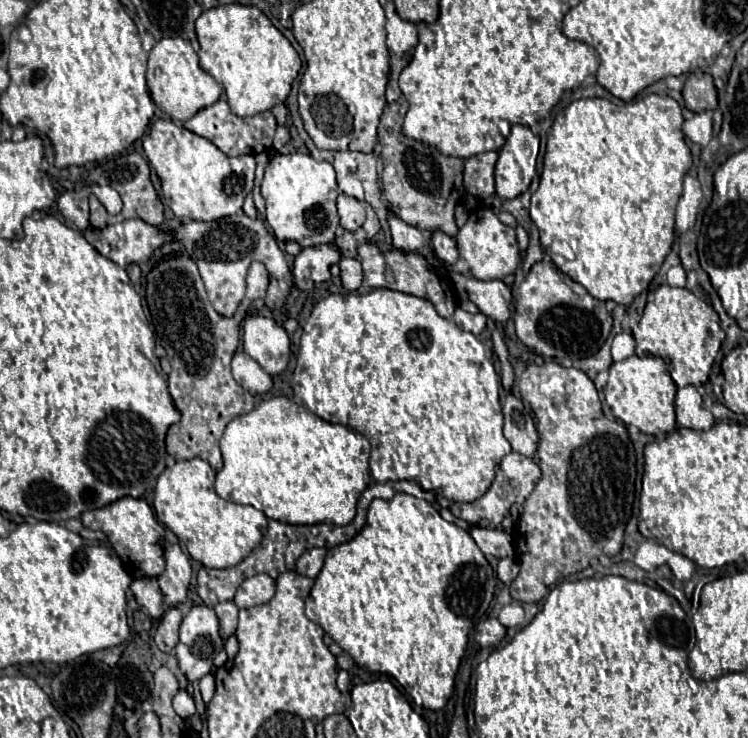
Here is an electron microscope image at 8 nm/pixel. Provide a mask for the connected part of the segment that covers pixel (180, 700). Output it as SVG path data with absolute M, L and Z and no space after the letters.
M185 690L177 692L177 696L173 698L173 708L175 708L175 712L181 718L189 718L189 716L195 714L195 702L193 702L193 698Z

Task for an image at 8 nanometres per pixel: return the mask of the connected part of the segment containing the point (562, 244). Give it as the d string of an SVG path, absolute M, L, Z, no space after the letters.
M647 94L647 96L641 96L639 100L633 100L627 104L613 104L610 100L603 100L603 98L581 98L581 100L571 102L567 106L567 110L563 114L559 114L551 126L551 132L547 138L547 152L543 158L543 171L540 175L539 187L531 196L529 214L531 214L531 220L535 222L535 226L539 228L541 246L551 256L555 266L563 274L567 274L573 282L579 282L597 300L603 300L603 302L613 300L621 306L629 306L633 302L633 298L649 286L649 282L659 272L665 256L671 252L673 238L675 238L675 206L683 192L685 174L691 168L691 150L683 142L681 126L683 126L683 116L681 116L679 104L673 98L659 96L659 94Z

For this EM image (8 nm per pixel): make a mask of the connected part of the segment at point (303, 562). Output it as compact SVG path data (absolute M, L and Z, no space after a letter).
M311 548L311 550L307 550L307 552L297 560L295 572L303 574L303 576L309 576L309 578L315 578L315 576L319 574L319 570L323 568L325 554L327 554L325 548Z

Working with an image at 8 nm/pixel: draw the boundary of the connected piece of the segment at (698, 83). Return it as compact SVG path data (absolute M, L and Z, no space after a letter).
M701 70L687 76L683 86L683 100L685 106L693 112L715 110L717 108L717 90L713 78Z

